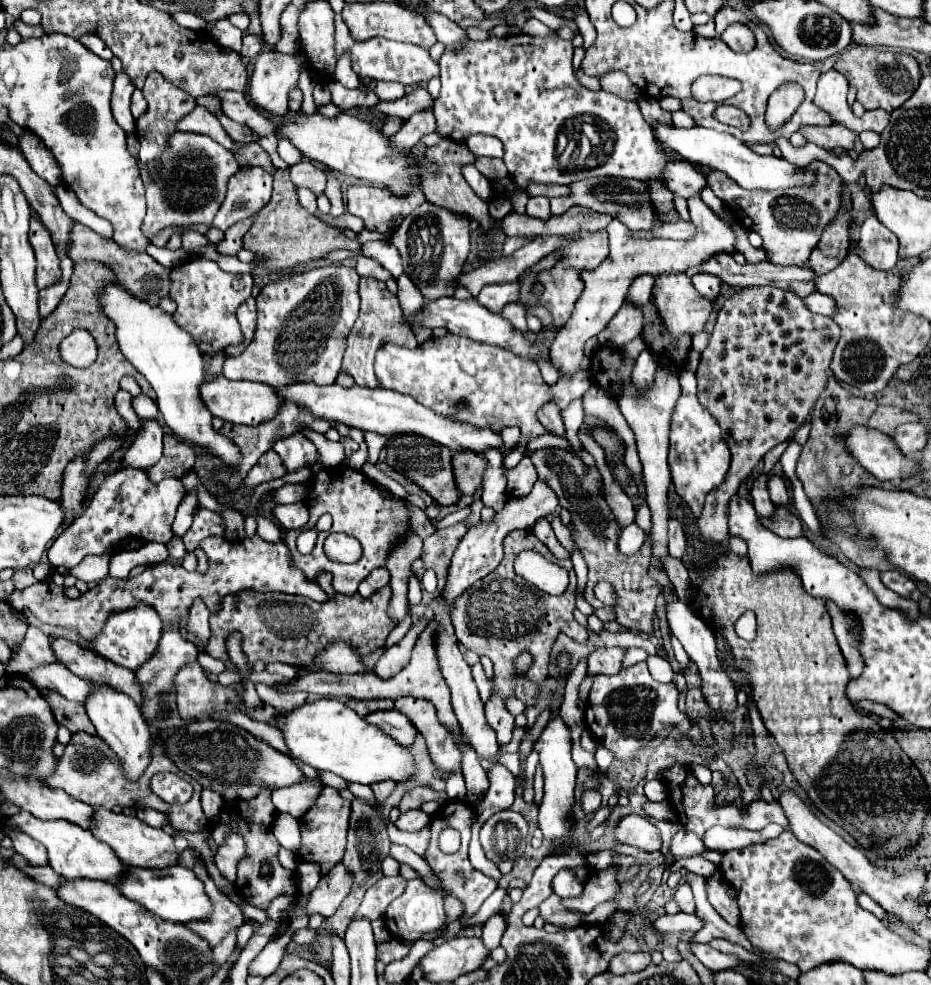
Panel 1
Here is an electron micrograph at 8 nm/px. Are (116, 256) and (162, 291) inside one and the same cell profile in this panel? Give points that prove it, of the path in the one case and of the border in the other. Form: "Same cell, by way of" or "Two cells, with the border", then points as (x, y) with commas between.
Same cell, by way of (135, 286)

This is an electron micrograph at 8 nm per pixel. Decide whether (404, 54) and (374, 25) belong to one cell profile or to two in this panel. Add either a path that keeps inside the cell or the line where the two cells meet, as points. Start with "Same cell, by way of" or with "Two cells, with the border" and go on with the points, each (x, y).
Two cells, with the border (341, 14), (344, 23), (348, 26), (350, 33), (356, 41), (362, 42), (377, 37), (391, 39), (400, 43), (419, 45), (429, 50)

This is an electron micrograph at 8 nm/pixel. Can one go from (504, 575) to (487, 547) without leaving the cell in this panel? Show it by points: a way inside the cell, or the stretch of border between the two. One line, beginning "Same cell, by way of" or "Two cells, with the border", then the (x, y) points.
Two cells, with the border (456, 600), (474, 583), (477, 583), (480, 579), (485, 579), (486, 575), (496, 570), (504, 556), (504, 539), (512, 531), (532, 530)

